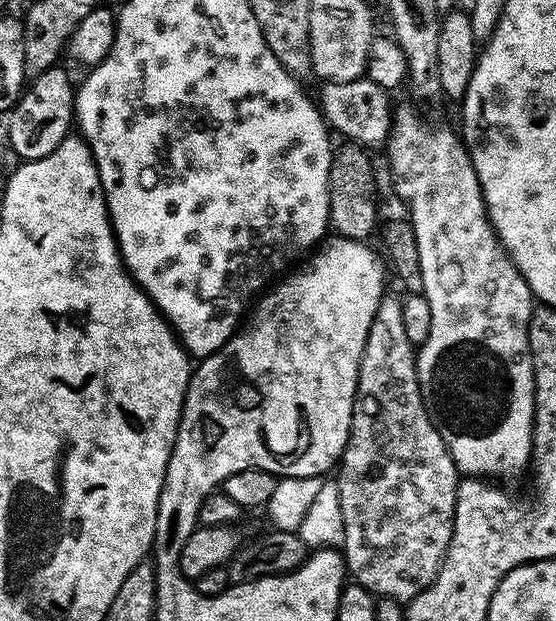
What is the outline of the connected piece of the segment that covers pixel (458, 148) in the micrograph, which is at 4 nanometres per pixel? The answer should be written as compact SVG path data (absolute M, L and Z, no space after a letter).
M411 106L394 107L385 153L391 174L395 177L395 190L407 205L406 213L417 236L422 297L431 310L427 341L418 347L415 360L419 391L460 475L486 476L511 482L528 473L531 464L535 365L531 359L527 325L531 319L533 295L491 227L477 172L460 135L456 131L454 134L447 126L426 122L414 110L416 107Z

